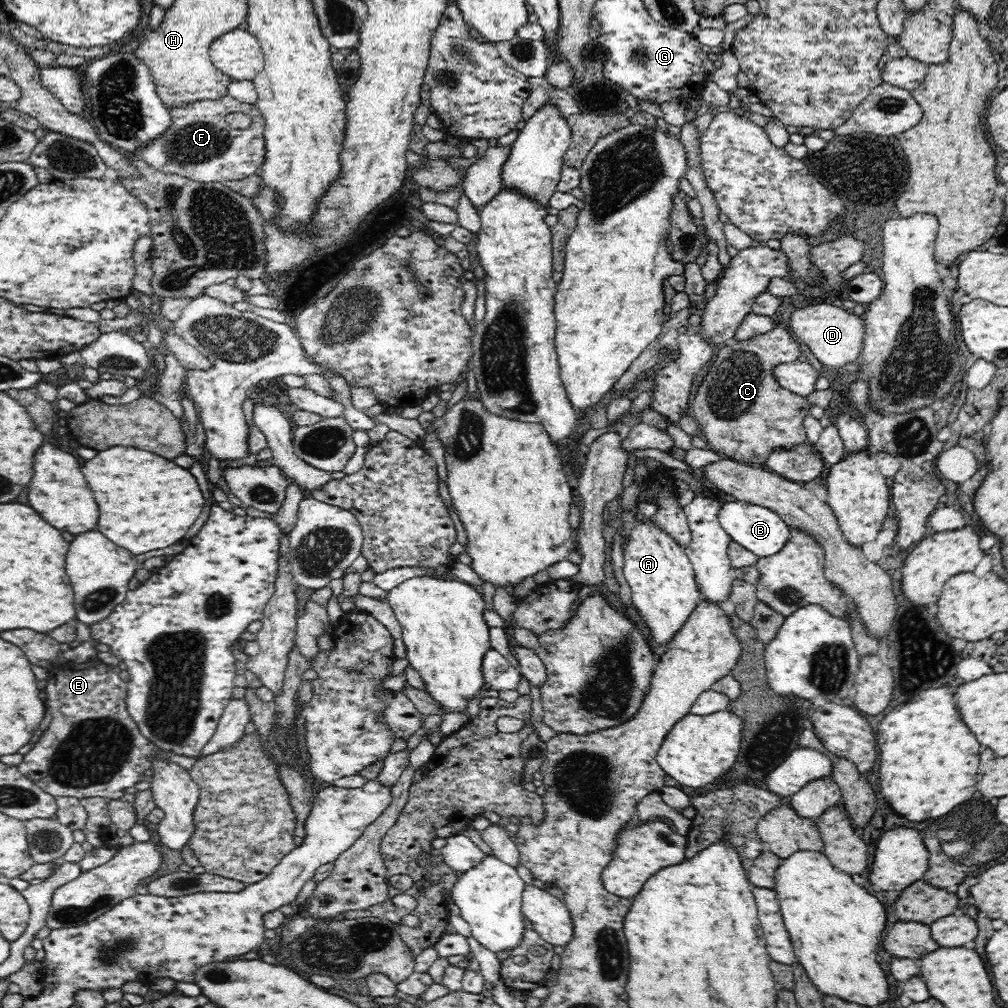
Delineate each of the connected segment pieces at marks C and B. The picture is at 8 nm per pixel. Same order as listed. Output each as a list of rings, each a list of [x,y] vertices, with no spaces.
[[[784,319],[776,320],[774,328],[766,334],[758,334],[742,342],[733,340],[719,348],[688,407],[688,415],[696,420],[711,450],[742,464],[762,466],[774,449],[784,447],[789,451],[794,445],[807,443],[804,418],[810,415],[810,402],[807,398],[788,392],[773,376],[773,368],[777,364],[795,361],[798,355],[798,343],[790,337],[788,321]]]
[[[744,501],[722,502],[718,520],[732,541],[756,554],[758,558],[775,555],[784,548],[791,536],[790,525],[786,524],[772,509]]]

